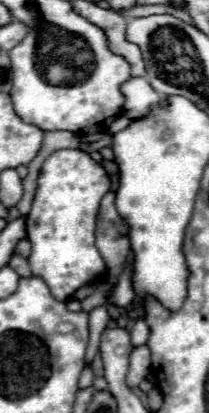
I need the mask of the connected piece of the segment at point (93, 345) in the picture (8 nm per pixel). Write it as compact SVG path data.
M108 304L97 307L89 313L89 340L85 355L85 363L90 364L99 349L100 336L106 328L110 316L108 314Z

